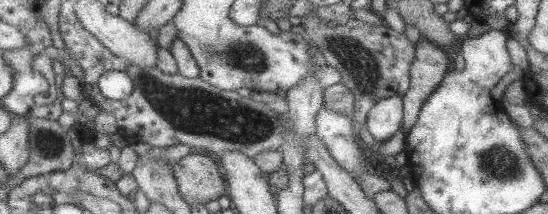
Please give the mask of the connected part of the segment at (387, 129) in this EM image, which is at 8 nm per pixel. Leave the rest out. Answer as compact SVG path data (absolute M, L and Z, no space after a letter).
M404 96L382 99L371 108L368 131L375 141L387 142L402 130L404 116Z

